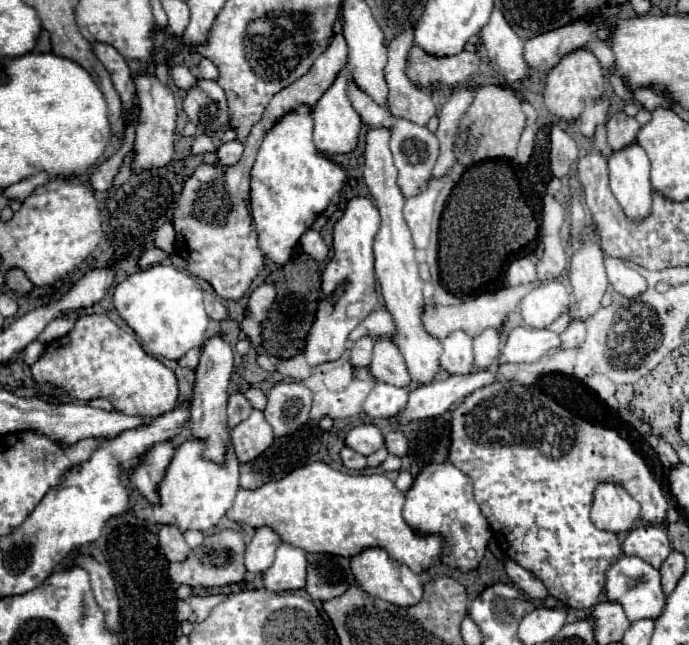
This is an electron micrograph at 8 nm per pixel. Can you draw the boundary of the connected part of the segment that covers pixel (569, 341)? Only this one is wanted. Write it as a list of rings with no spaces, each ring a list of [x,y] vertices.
[[[573,319],[573,323],[569,325],[567,331],[561,333],[561,347],[563,349],[575,349],[583,343],[585,339],[585,321],[583,319]]]

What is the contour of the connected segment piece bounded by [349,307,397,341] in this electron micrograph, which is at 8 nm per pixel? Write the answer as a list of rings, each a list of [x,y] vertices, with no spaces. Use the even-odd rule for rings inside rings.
[[[377,309],[373,311],[357,329],[351,331],[349,339],[357,341],[361,337],[371,337],[373,341],[381,339],[381,335],[389,335],[389,339],[393,339],[393,335],[397,333],[397,327],[393,327],[393,315],[389,315],[389,311]]]

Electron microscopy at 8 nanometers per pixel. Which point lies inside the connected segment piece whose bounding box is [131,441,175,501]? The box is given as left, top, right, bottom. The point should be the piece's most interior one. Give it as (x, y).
(147, 473)

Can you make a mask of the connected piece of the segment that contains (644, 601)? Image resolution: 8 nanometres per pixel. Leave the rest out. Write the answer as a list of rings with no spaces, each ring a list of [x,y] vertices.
[[[623,555],[617,563],[609,567],[609,571],[605,573],[605,595],[611,603],[621,603],[629,621],[655,619],[665,605],[659,571],[653,569],[649,563],[645,563],[641,557],[633,557],[633,555],[631,557]]]

